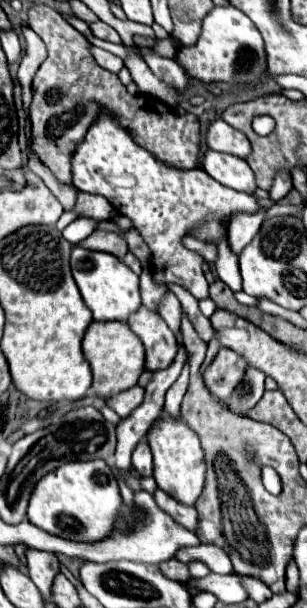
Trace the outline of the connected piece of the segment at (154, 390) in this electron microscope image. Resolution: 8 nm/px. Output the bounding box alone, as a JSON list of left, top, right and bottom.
[116,332,186,472]

